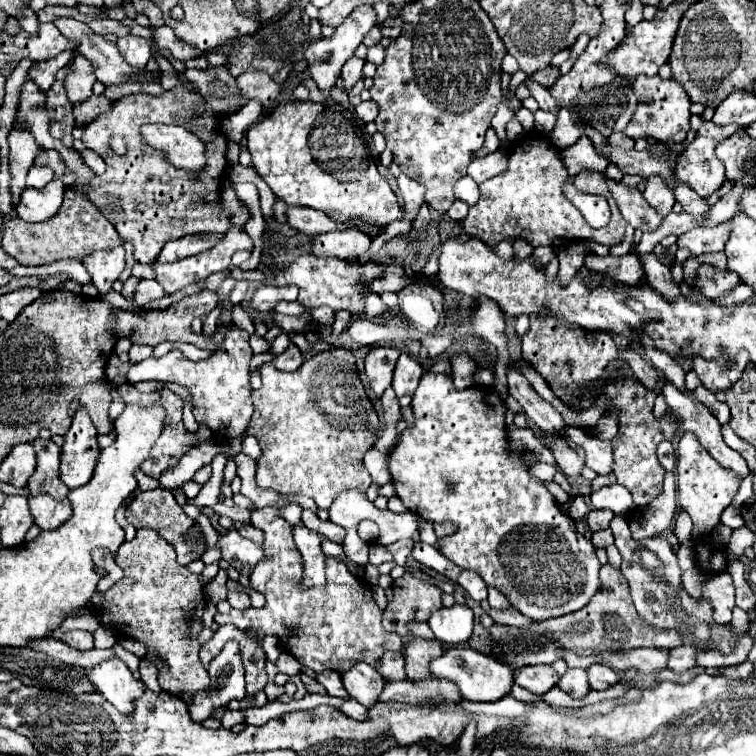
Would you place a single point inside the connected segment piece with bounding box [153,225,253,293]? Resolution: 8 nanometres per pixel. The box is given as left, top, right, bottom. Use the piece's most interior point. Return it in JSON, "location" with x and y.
{"location":[173,277]}

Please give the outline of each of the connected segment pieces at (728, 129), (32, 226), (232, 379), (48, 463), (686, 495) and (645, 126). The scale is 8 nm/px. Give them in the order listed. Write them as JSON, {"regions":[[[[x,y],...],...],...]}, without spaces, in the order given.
{"regions":[[[[707,121],[697,129],[695,141],[691,141],[681,153],[677,173],[703,199],[715,193],[715,189],[719,189],[719,185],[725,181],[723,165],[715,157],[715,145],[739,129],[743,127],[735,123],[719,127],[713,121]]],[[[69,187],[65,191],[63,205],[59,213],[41,223],[27,223],[21,217],[9,215],[1,233],[1,247],[7,255],[17,259],[21,265],[49,265],[61,259],[83,261],[95,251],[109,251],[119,247],[123,241],[115,233],[115,227],[99,213],[99,209],[77,189]]],[[[233,325],[231,329],[225,331],[223,347],[209,359],[191,361],[181,351],[171,351],[165,357],[149,357],[133,365],[127,373],[127,381],[135,385],[147,379],[161,379],[161,381],[167,379],[189,387],[195,419],[199,423],[207,423],[217,437],[237,437],[247,429],[253,415],[251,383],[249,383],[249,361],[253,353],[247,339],[249,333]]],[[[35,439],[33,441],[37,453],[37,469],[29,477],[29,491],[35,493],[51,493],[55,499],[63,499],[69,489],[59,481],[59,447],[53,441]]],[[[685,433],[677,445],[677,489],[679,489],[679,507],[689,513],[693,519],[693,531],[691,539],[699,541],[719,525],[721,513],[731,505],[733,497],[737,495],[737,489],[741,485],[741,477],[737,477],[733,471],[723,469],[709,453],[703,449],[693,433]]],[[[659,75],[655,77],[637,77],[633,83],[633,91],[637,97],[637,107],[633,113],[633,119],[625,127],[625,135],[631,139],[637,137],[653,137],[657,141],[667,141],[667,143],[683,143],[689,131],[689,107],[691,99],[683,85],[679,85],[675,79],[661,79]]]]}

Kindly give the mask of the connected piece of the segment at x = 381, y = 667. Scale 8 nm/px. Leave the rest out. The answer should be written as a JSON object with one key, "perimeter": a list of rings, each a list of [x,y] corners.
{"perimeter":[[[387,651],[387,653],[377,661],[377,673],[381,673],[385,679],[405,679],[403,653]]]}

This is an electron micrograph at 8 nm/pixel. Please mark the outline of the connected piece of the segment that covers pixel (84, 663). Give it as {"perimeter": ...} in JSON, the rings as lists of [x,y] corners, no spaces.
{"perimeter":[[[53,637],[31,639],[27,647],[33,651],[41,651],[41,653],[53,657],[55,661],[61,661],[61,663],[67,663],[73,667],[81,667],[81,669],[89,669],[91,665],[97,665],[99,661],[113,657],[113,649],[91,649],[91,651],[83,653],[83,651],[71,649],[69,645],[65,645],[59,639],[53,639]]]}

